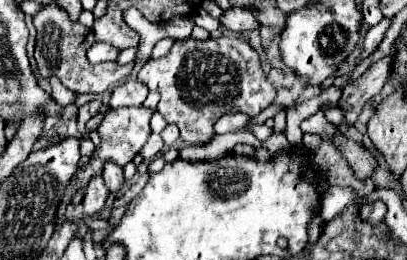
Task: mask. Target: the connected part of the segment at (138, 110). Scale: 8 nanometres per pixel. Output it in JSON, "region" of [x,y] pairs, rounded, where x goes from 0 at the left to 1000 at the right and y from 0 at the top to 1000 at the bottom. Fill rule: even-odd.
{"region":[[[302,412],[302,419],[273,419],[273,427],[258,442],[253,473],[243,481],[248,565],[229,588],[224,627],[219,627],[204,658],[189,658],[189,665],[179,673],[179,688],[174,688],[165,735],[160,735],[160,758],[155,758],[150,788],[145,788],[145,812],[140,812],[140,858],[150,858],[150,835],[155,835],[160,788],[174,773],[174,750],[179,750],[189,727],[209,727],[209,712],[224,696],[224,681],[238,673],[238,665],[248,665],[253,619],[273,612],[273,619],[283,619],[287,635],[302,642],[307,627],[317,627],[317,619],[322,619],[322,612],[346,581],[346,565],[361,550],[361,535],[366,535],[366,519],[371,519],[366,458],[371,458],[376,435],[381,435],[381,427],[376,427],[376,419],[361,419],[361,412]]]}

